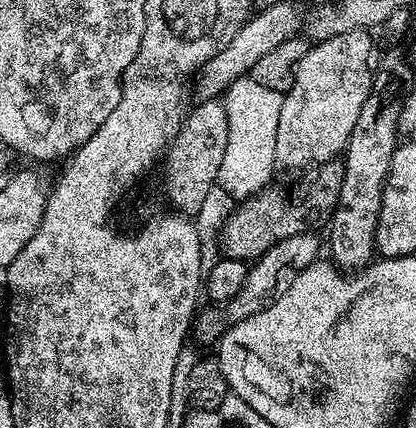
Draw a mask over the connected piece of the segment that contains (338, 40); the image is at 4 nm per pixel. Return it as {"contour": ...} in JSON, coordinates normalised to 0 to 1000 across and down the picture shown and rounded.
{"contour":[[[880,68],[827,72],[774,100],[755,100],[740,124],[721,133],[721,152],[712,152],[702,199],[680,220],[671,290],[663,299],[661,376],[671,393],[726,400],[752,381],[772,386],[810,374],[829,355],[832,334],[856,292],[856,273],[865,273],[865,255],[875,255],[875,236],[899,201],[894,138],[889,147],[889,117],[899,100],[889,93],[889,82],[892,75]]]}

